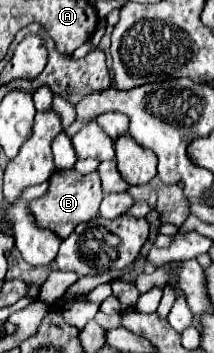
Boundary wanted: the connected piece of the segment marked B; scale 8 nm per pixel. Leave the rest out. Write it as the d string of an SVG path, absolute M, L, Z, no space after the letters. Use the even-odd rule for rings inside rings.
M60 170L60 172L54 172L50 178L48 196L32 202L32 210L34 210L36 222L40 222L44 228L50 228L64 240L74 232L78 224L94 220L98 216L98 206L102 198L104 198L104 190L100 186L100 178L96 176L96 172L82 176L76 170Z

